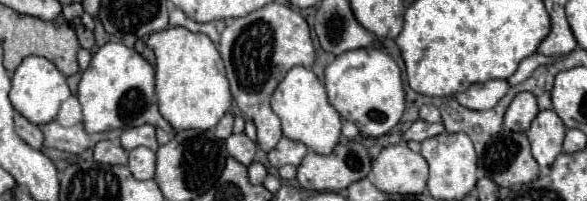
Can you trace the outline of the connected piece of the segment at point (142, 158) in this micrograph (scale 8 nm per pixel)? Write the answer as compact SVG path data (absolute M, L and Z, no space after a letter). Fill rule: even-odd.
M137 147L137 149L129 151L127 167L131 169L135 179L153 179L153 175L155 175L155 153L147 147Z

